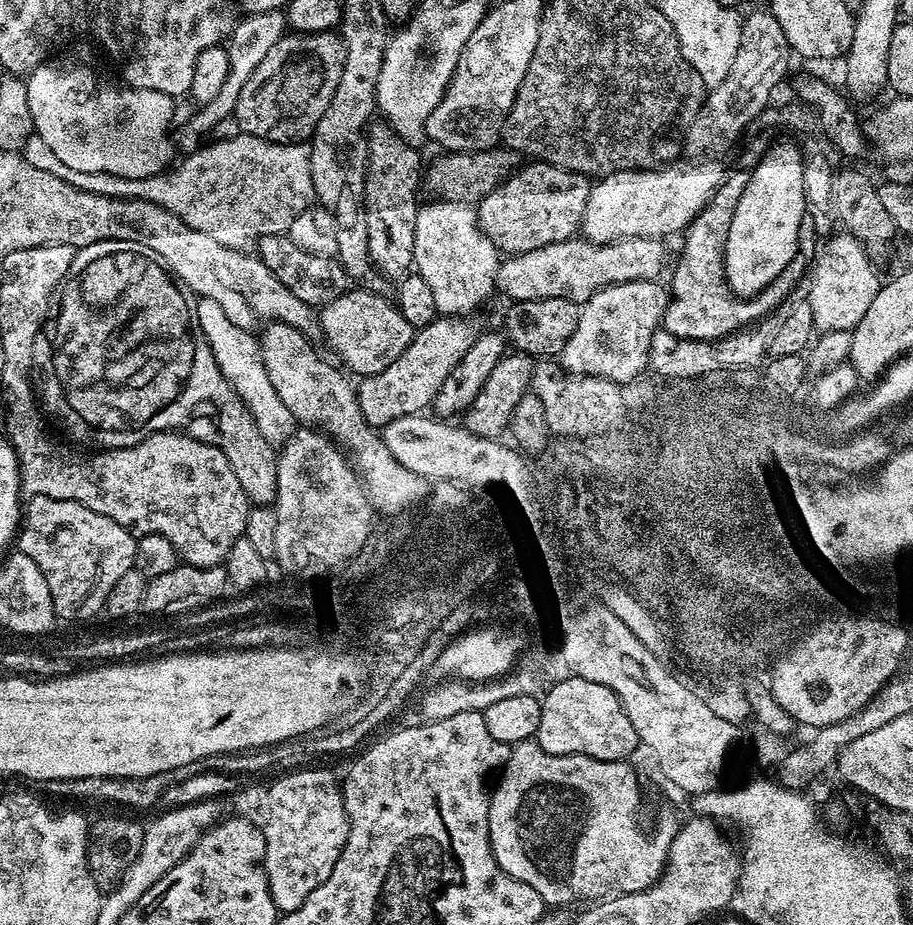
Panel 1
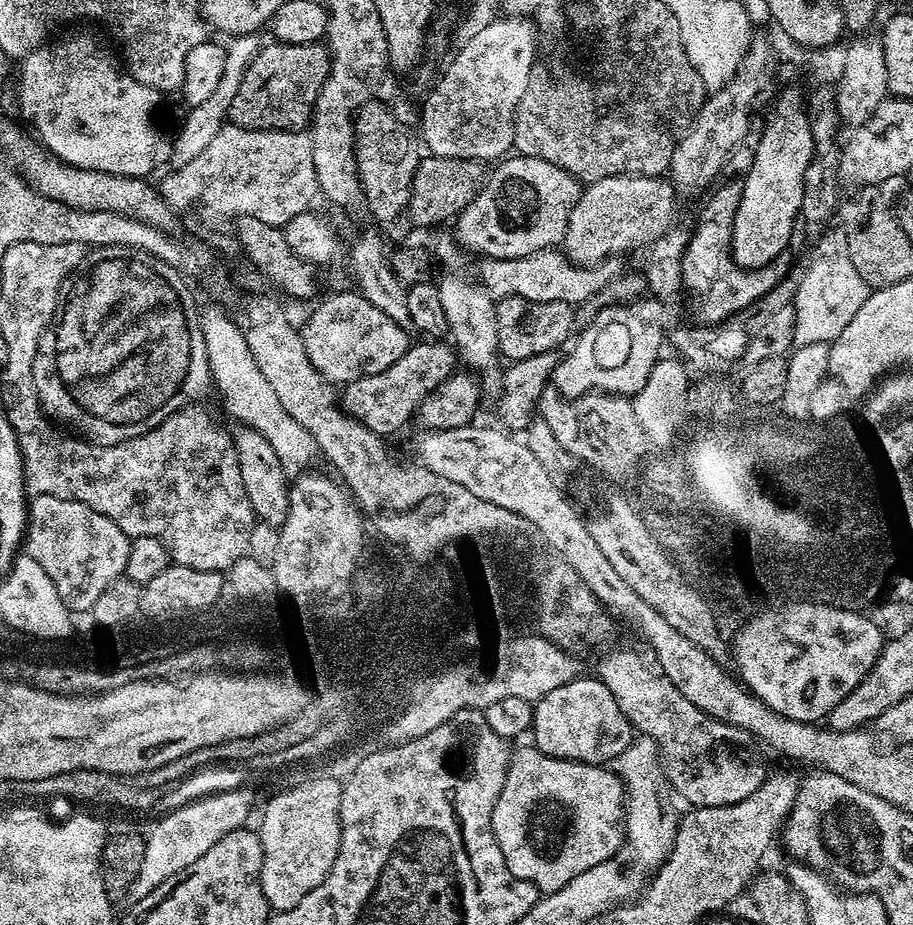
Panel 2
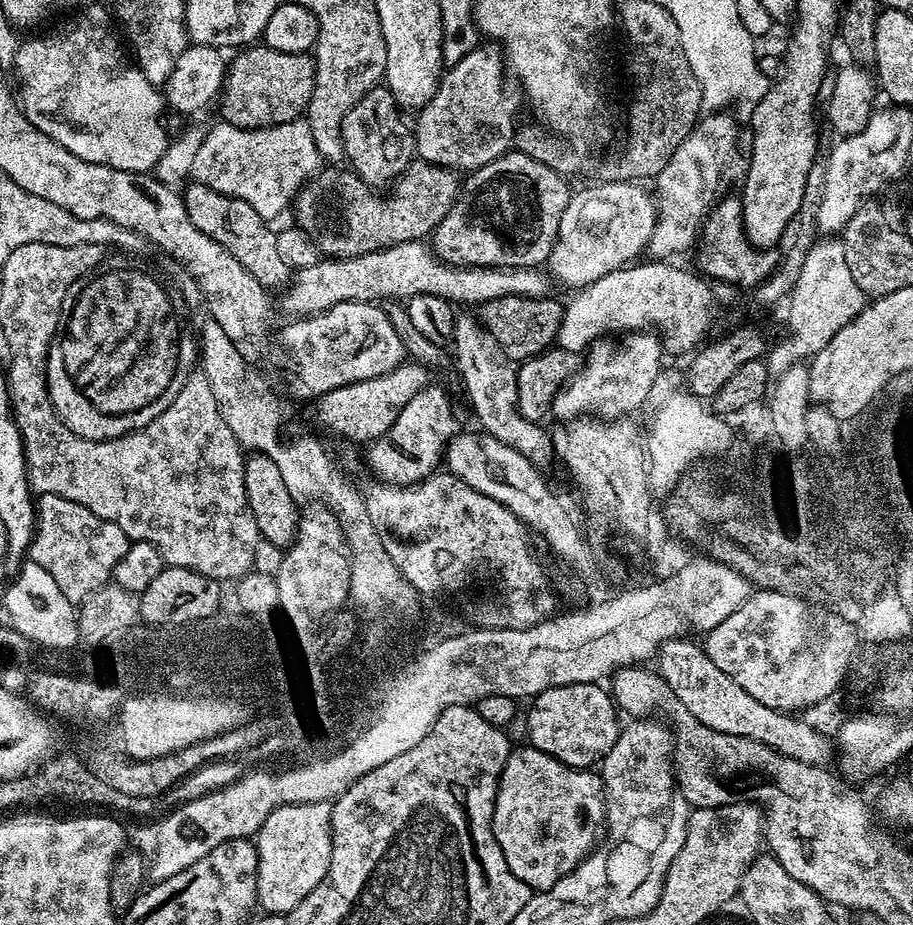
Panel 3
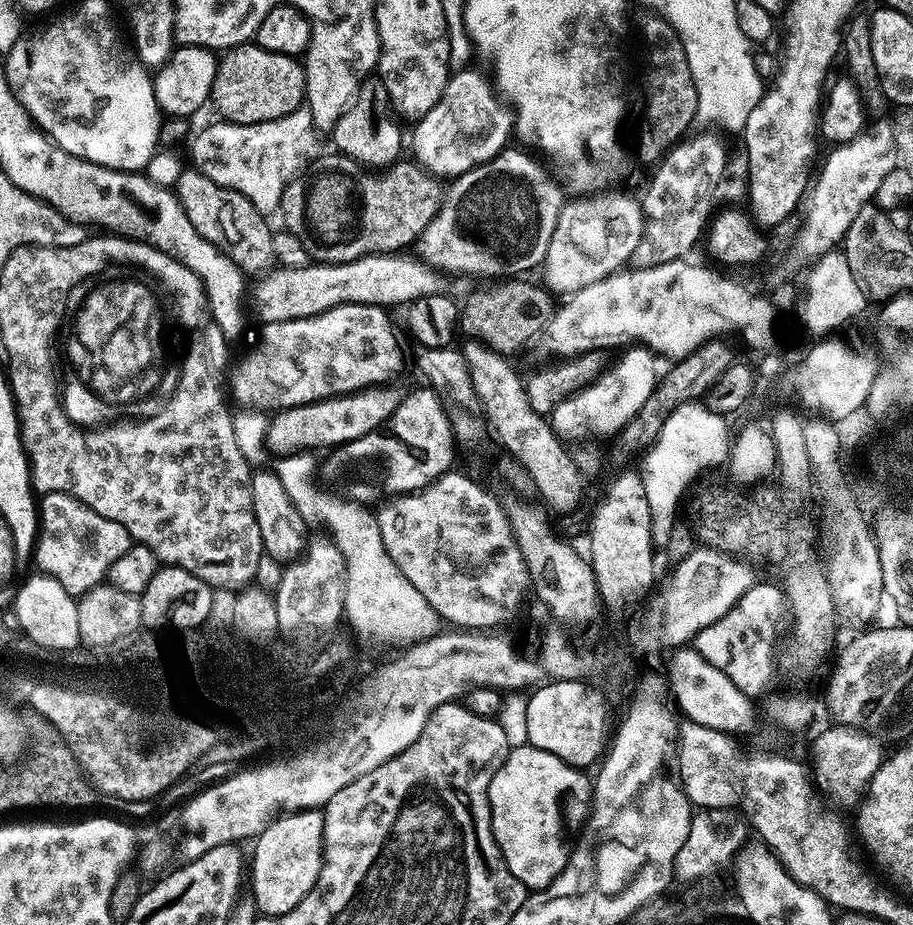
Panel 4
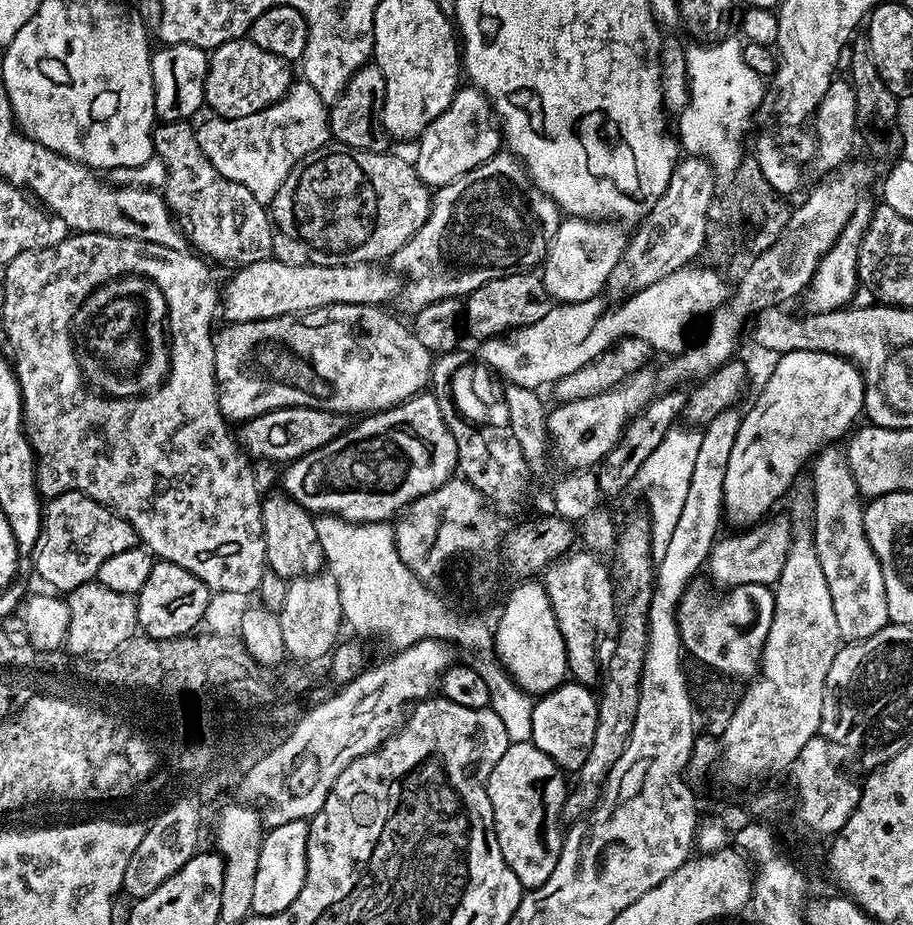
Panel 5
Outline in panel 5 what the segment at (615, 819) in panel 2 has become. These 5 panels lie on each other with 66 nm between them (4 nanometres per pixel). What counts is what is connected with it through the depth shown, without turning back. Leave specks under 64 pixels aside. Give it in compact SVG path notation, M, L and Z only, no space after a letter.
M531 740L509 743L506 754L502 754L502 758L498 761L498 766L494 766L494 770L490 770L488 797L490 798L490 806L494 814L494 830L498 838L498 846L502 850L502 858L506 858L506 866L510 866L510 870L514 870L518 882L525 890L542 886L546 882L546 878L550 878L550 874L554 874L554 866L560 857L559 847L553 846L553 848L548 848L548 827L550 827L556 819L561 819L564 810L564 801L567 800L570 791L569 781L566 782L564 779L566 779L565 773L546 754L542 754L542 750L538 750L538 746L534 746Z

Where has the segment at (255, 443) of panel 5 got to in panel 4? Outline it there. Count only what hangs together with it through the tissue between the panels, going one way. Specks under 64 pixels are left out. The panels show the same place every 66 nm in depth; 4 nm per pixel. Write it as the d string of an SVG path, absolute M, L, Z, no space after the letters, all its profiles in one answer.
M377 386L375 388L364 388L361 392L349 392L342 396L332 396L329 400L314 401L313 404L296 405L293 408L283 407L275 413L276 417L268 420L268 431L266 433L267 451L273 452L273 457L283 458L297 454L308 454L311 448L324 448L331 450L341 444L349 444L366 434L383 429L391 421L394 410L398 410L402 399L402 392L392 388L396 386Z

